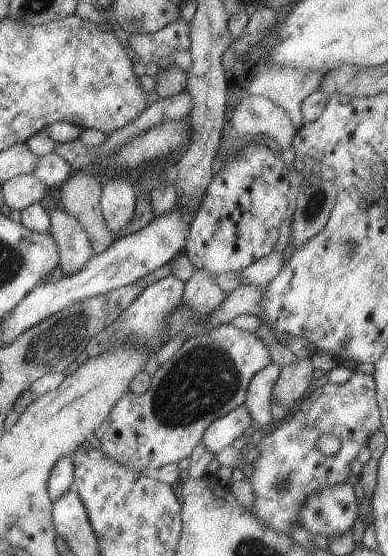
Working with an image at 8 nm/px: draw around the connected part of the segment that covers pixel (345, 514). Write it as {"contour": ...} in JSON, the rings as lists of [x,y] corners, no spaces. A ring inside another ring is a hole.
{"contour":[[[339,483],[308,494],[298,512],[298,524],[311,535],[338,536],[352,528],[358,513],[353,486]]]}

